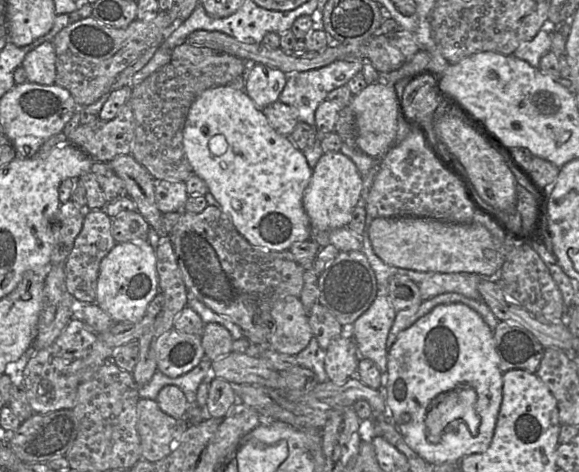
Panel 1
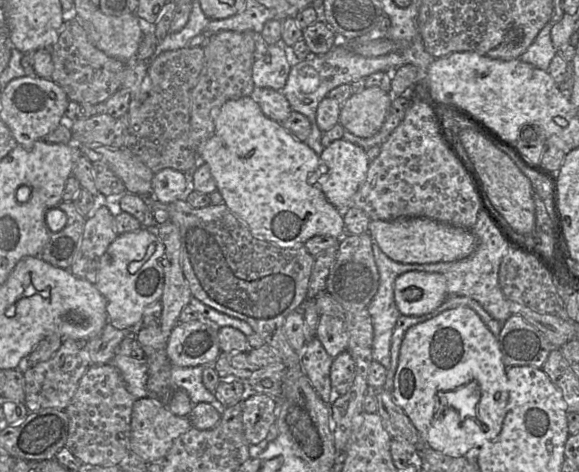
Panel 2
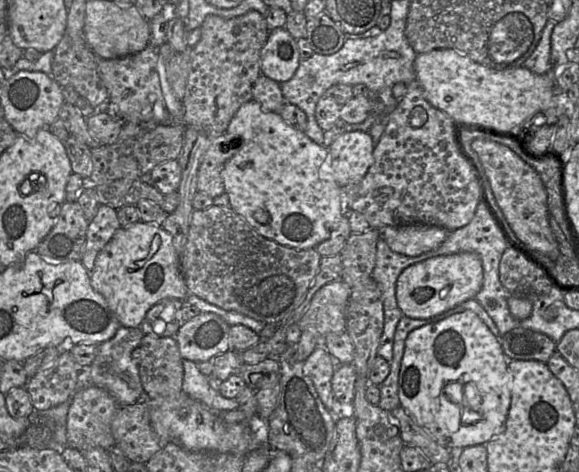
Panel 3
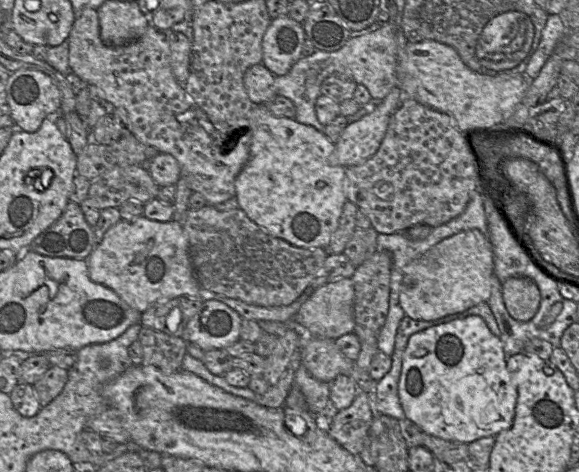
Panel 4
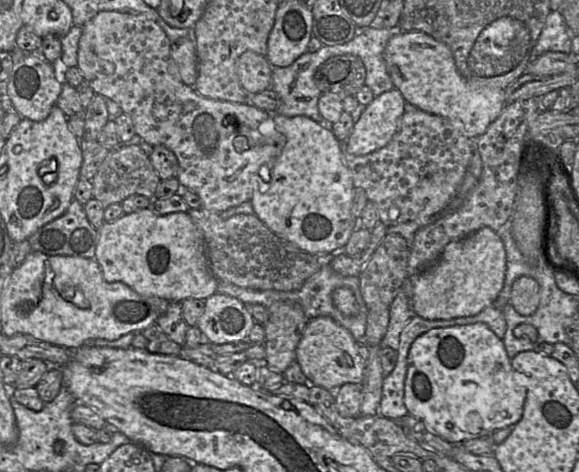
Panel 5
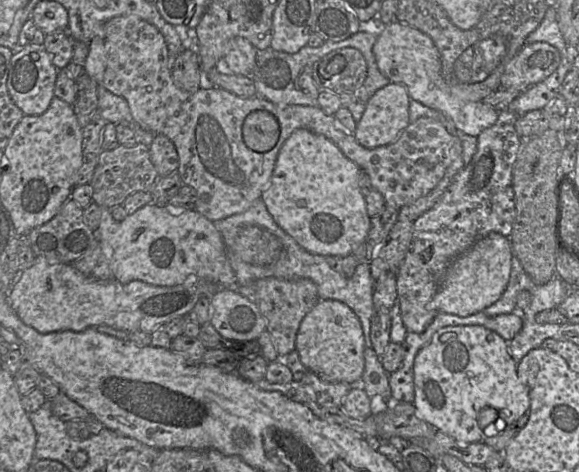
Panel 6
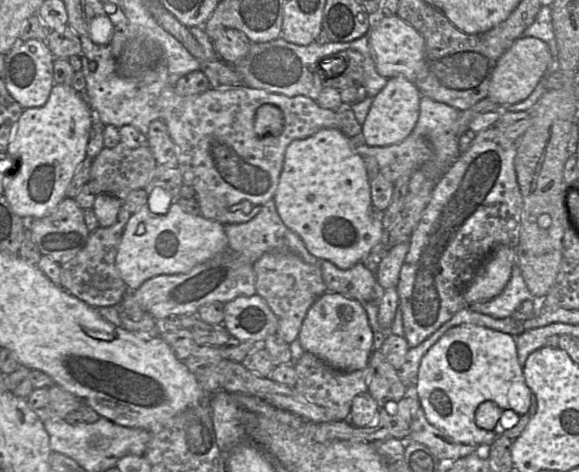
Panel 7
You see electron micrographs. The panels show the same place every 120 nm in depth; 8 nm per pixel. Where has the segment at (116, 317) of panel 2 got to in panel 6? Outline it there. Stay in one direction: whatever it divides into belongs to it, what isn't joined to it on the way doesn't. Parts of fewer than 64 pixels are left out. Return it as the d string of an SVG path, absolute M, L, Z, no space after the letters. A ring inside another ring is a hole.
M148 203L122 221L116 221L111 208L101 207L98 228L94 231L107 259L113 278L121 283L140 280L154 286L176 286L183 284L191 275L218 283L222 288L235 288L237 279L231 267L223 237L216 225L196 210L186 210L171 214L166 206L159 207Z

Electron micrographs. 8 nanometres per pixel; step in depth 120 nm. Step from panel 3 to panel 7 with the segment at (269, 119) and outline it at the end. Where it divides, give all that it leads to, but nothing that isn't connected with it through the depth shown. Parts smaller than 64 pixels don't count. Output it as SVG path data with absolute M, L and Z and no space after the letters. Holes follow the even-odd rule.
M324 128L314 135L305 139L292 141L285 151L283 168L279 177L278 186L272 199L275 203L277 212L283 223L295 232L303 241L306 249L320 260L329 260L340 269L349 269L369 254L372 249L381 243L385 244L385 235L381 221L381 212L375 209L371 201L371 185L365 168L363 156L358 154L349 139L342 131L337 128Z

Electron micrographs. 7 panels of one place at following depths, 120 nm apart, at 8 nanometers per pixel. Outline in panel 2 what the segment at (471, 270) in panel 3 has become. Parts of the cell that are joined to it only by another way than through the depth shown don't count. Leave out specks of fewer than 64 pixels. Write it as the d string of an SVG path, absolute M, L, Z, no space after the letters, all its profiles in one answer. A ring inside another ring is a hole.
M407 271L394 282L395 304L402 315L421 316L431 313L448 296L446 278L438 272Z

